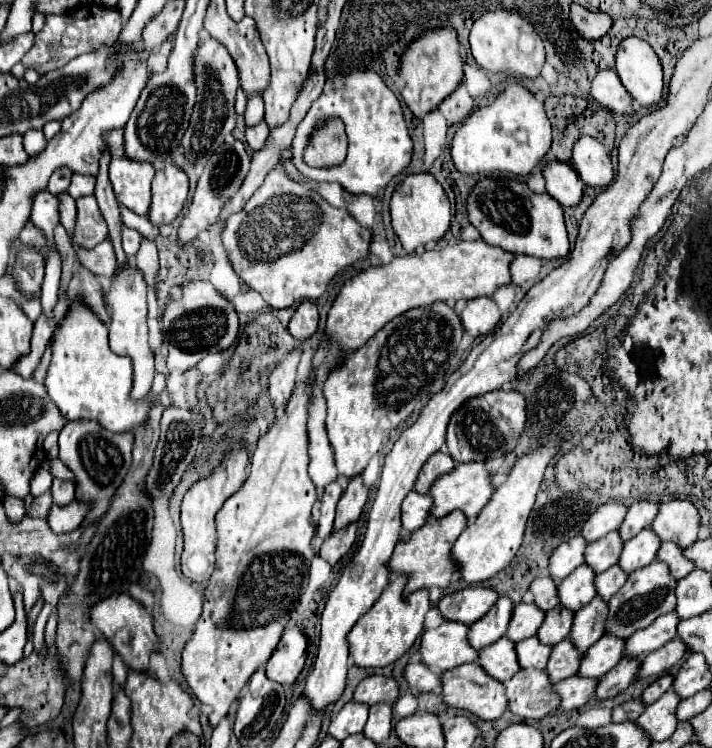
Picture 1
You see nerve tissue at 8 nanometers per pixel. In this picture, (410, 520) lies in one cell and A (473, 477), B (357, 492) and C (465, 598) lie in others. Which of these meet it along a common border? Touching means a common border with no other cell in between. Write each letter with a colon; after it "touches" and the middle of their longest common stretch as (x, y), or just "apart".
A: touches (431, 505)
B: apart
C: apart

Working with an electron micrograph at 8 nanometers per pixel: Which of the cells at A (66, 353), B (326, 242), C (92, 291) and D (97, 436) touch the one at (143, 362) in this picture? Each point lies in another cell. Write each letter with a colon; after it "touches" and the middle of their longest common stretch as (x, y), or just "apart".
A: touches (131, 366)
B: apart
C: touches (108, 307)
D: apart

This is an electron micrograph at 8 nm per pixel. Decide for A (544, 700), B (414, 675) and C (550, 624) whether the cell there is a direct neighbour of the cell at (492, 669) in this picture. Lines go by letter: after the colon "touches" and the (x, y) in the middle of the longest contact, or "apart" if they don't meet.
A: touches (513, 675)
B: apart
C: apart

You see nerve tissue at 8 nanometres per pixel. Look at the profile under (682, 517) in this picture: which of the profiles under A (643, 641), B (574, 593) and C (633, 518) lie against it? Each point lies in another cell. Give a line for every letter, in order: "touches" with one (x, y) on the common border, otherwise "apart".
A: apart
B: apart
C: touches (655, 516)

